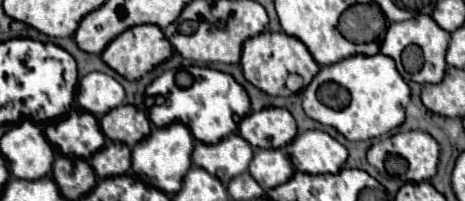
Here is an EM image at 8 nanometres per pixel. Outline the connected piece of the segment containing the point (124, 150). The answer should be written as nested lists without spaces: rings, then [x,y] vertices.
[[[109,142],[91,158],[91,166],[99,178],[121,176],[131,168],[131,150],[125,144]]]

